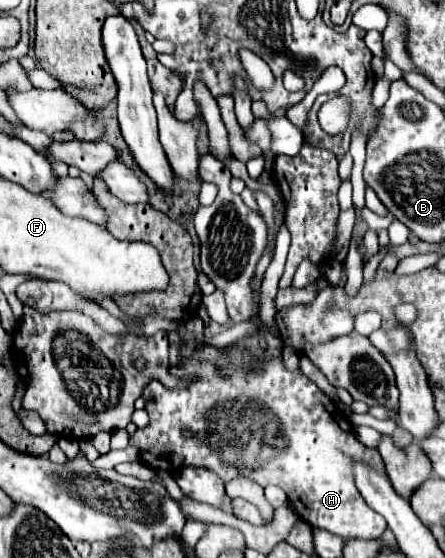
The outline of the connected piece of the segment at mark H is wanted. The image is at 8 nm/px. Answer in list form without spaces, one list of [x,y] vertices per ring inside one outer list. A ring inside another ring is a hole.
[[[269,355],[265,359],[267,361],[263,365],[263,373],[239,371],[237,375],[221,377],[215,365],[191,357],[183,361],[183,365],[169,369],[169,373],[175,377],[193,377],[189,387],[167,389],[159,381],[151,381],[151,385],[147,385],[147,389],[143,391],[143,397],[147,401],[145,409],[151,417],[151,423],[145,429],[137,429],[131,437],[131,445],[139,449],[141,461],[147,467],[171,471],[173,475],[175,469],[183,465],[207,465],[209,469],[219,473],[225,483],[235,479],[237,475],[245,475],[259,481],[263,487],[277,485],[285,489],[299,517],[311,527],[325,529],[343,539],[379,539],[387,523],[379,513],[365,505],[361,493],[357,491],[353,463],[367,461],[369,465],[375,465],[379,473],[385,473],[381,455],[377,453],[377,449],[369,449],[357,439],[339,405],[327,399],[327,395],[319,391],[313,381],[307,381],[307,377],[303,375],[289,373],[281,359],[273,359]],[[183,425],[191,429],[191,439],[181,437]]]

